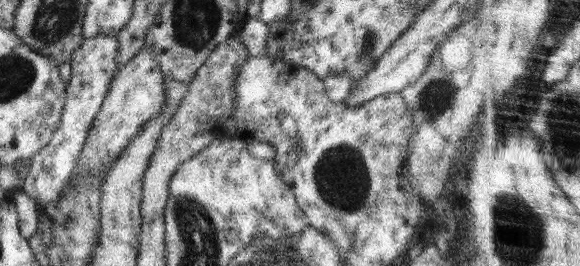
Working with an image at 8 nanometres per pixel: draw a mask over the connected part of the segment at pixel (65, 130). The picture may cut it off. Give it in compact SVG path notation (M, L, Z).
M98 35L94 38L85 38L81 45L72 53L71 56L71 78L65 90L65 101L58 128L52 133L49 143L43 146L31 160L31 167L24 176L20 190L24 191L28 197L34 199L38 207L45 208L50 202L57 202L64 194L65 186L70 175L74 172L78 157L83 151L89 128L102 106L104 97L112 82L117 70L118 39L114 36Z

